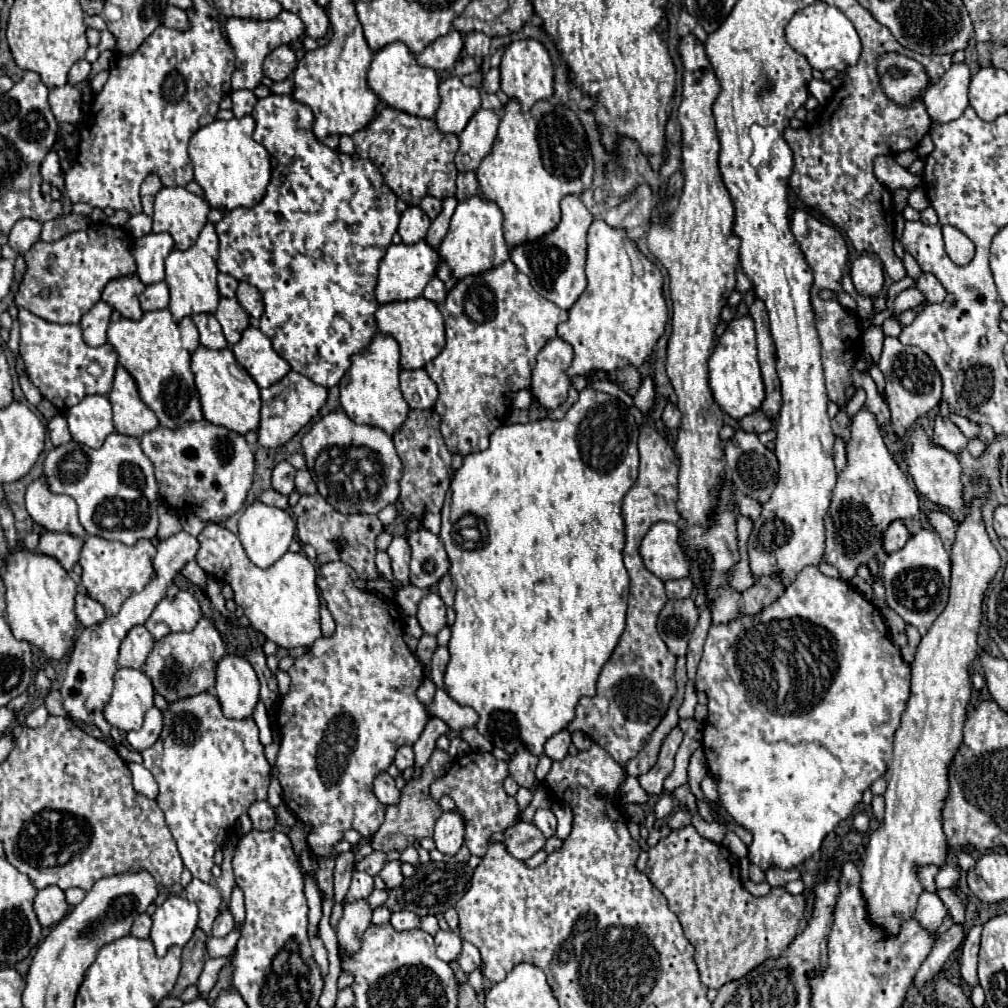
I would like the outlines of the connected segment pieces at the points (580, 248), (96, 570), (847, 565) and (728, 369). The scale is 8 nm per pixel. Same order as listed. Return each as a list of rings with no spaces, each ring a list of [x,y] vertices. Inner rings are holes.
[[[567,195],[561,201],[561,223],[557,229],[543,239],[537,239],[533,243],[523,243],[513,249],[511,261],[515,267],[525,273],[531,279],[533,289],[555,303],[559,309],[569,311],[573,303],[583,295],[587,287],[585,279],[585,257],[587,257],[587,229],[591,227],[593,217],[581,203],[577,195]]]
[[[91,535],[85,539],[79,557],[79,565],[83,567],[83,575],[81,575],[83,589],[105,607],[107,617],[117,615],[125,599],[137,593],[139,589],[143,589],[153,577],[153,565],[151,565],[153,555],[155,555],[155,547],[147,539],[143,539],[133,547],[125,547],[123,543],[97,539],[95,535]]]
[[[861,409],[853,417],[851,437],[847,441],[847,465],[837,477],[831,505],[825,515],[825,557],[827,557],[825,561],[829,561],[833,567],[839,569],[843,581],[851,581],[861,565],[869,565],[873,557],[879,557],[883,553],[883,535],[887,527],[897,519],[911,519],[917,513],[919,513],[919,497],[915,485],[909,483],[907,475],[889,455],[875,417],[867,409]]]
[[[751,317],[733,319],[729,329],[717,339],[715,351],[709,359],[709,387],[713,391],[717,405],[733,419],[743,419],[761,409],[765,401],[765,385],[759,371],[755,327]]]

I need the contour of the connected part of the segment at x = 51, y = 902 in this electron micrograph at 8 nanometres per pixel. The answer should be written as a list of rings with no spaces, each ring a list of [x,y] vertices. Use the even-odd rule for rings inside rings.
[[[45,887],[37,893],[33,909],[41,927],[53,927],[67,915],[69,905],[65,901],[65,893],[59,887]]]

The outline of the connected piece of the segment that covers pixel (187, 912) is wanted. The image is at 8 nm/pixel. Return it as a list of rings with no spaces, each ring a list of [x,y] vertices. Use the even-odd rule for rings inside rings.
[[[171,895],[151,915],[151,941],[157,957],[163,957],[169,947],[183,947],[197,927],[197,905],[179,895]]]

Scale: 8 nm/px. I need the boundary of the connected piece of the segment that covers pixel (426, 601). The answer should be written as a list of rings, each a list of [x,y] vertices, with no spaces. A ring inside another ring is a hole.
[[[431,591],[421,599],[417,619],[419,619],[423,633],[427,633],[427,635],[437,635],[439,629],[445,627],[445,623],[447,623],[445,621],[445,603],[441,601],[439,593]]]

